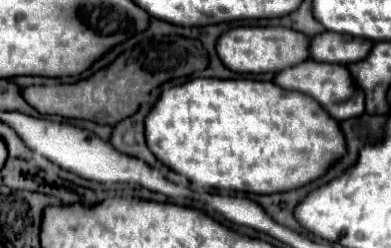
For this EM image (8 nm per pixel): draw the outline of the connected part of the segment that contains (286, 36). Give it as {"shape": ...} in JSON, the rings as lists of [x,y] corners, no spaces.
{"shape":[[[234,27],[216,41],[220,61],[236,73],[276,73],[308,59],[308,37],[286,27]]]}

